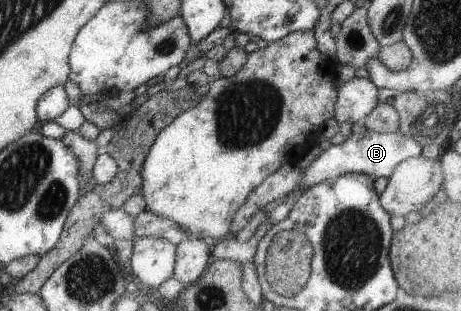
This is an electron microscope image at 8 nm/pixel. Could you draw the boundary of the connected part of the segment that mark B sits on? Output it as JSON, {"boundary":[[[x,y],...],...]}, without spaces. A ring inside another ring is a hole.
{"boundary":[[[365,131],[359,136],[351,134],[344,142],[337,146],[330,145],[323,150],[307,168],[302,170],[298,186],[302,192],[308,187],[318,184],[327,178],[337,177],[348,173],[366,175],[372,181],[379,177],[389,179],[397,164],[410,157],[419,157],[422,146],[410,137],[402,136],[398,131],[393,133],[375,133]]]}

